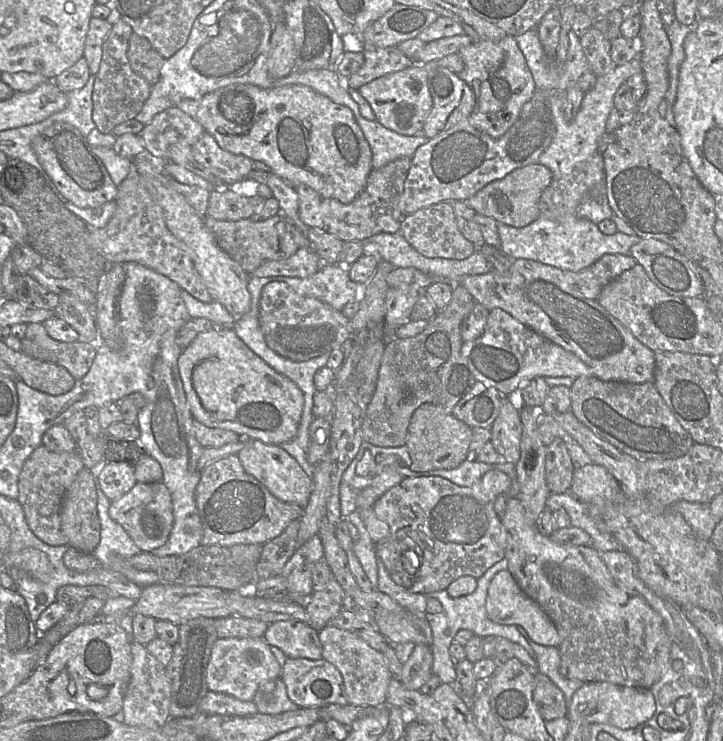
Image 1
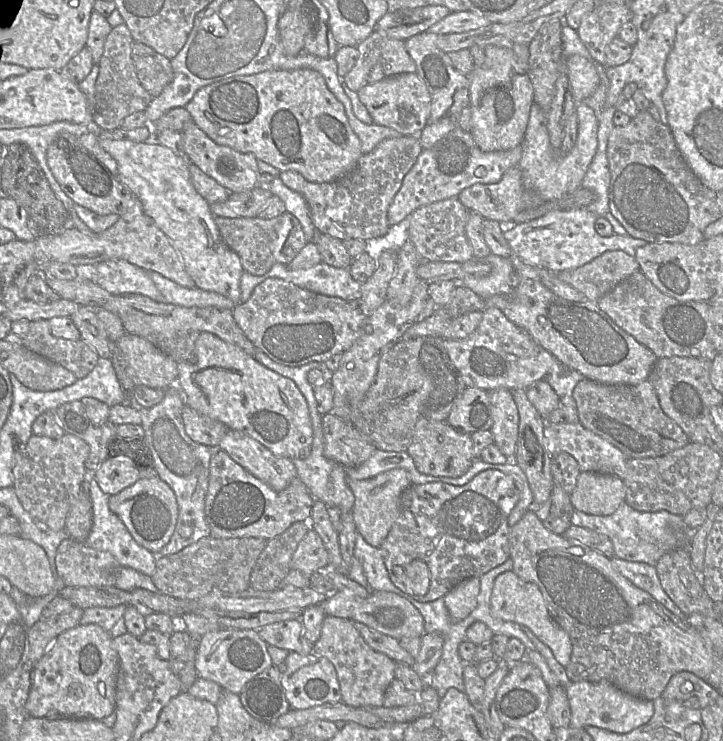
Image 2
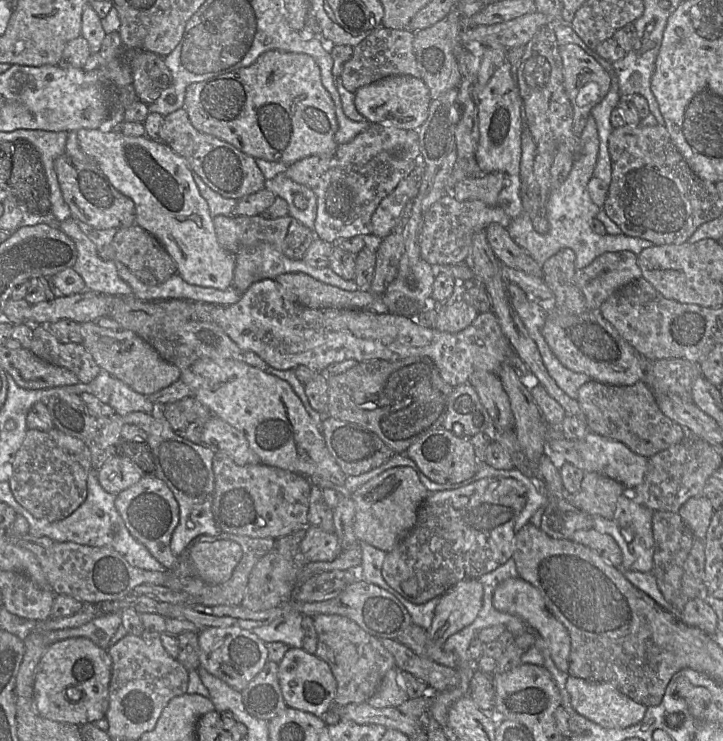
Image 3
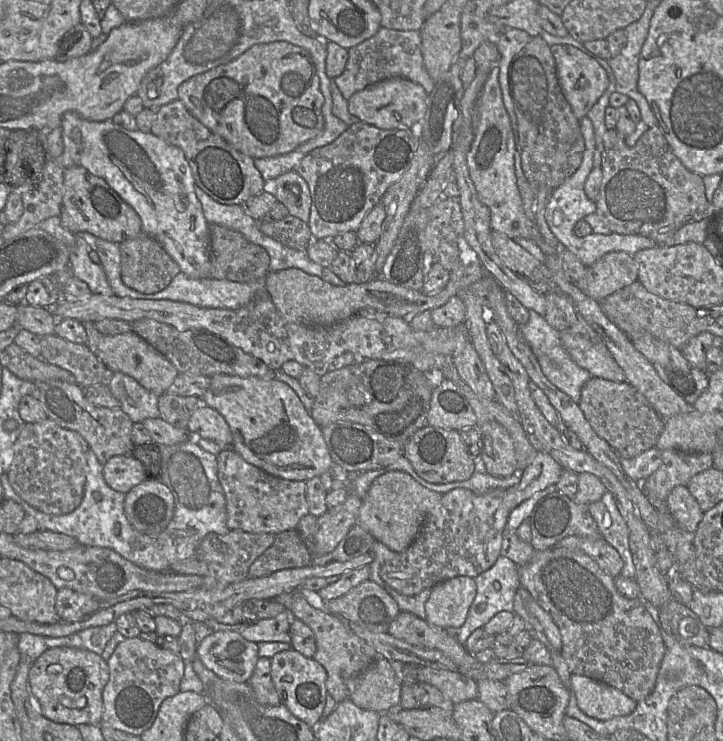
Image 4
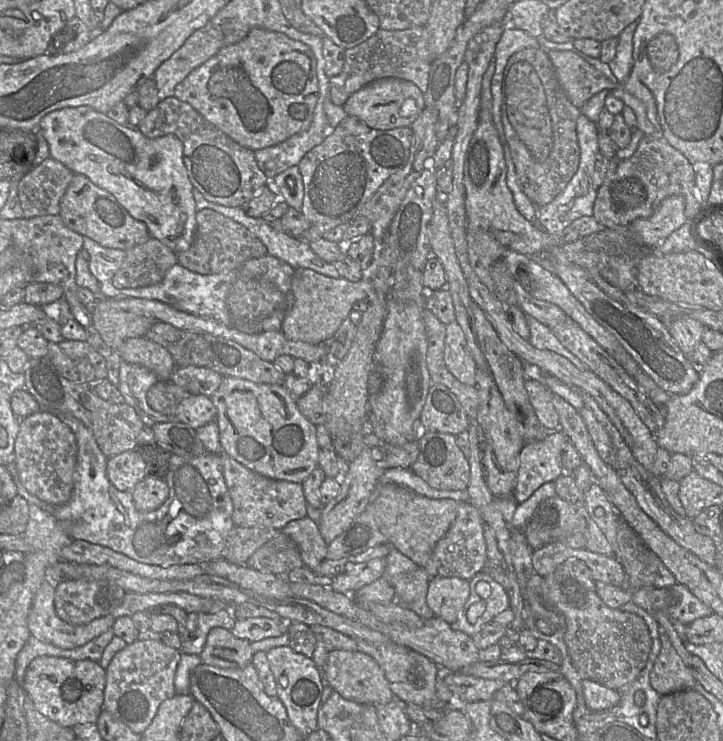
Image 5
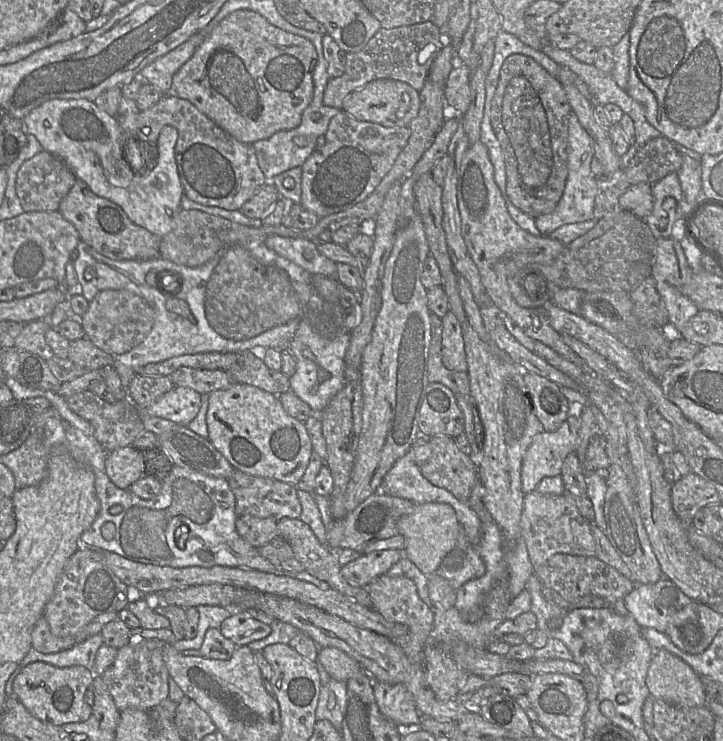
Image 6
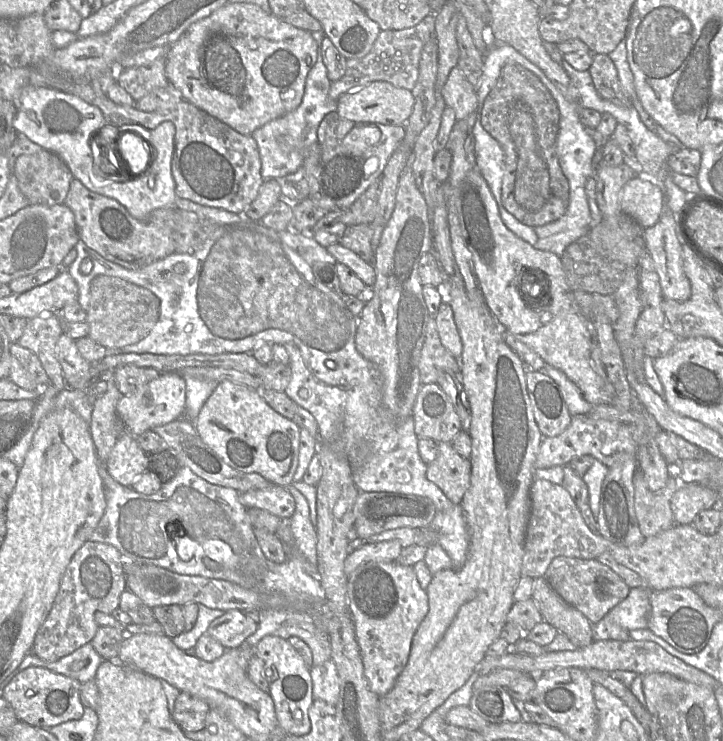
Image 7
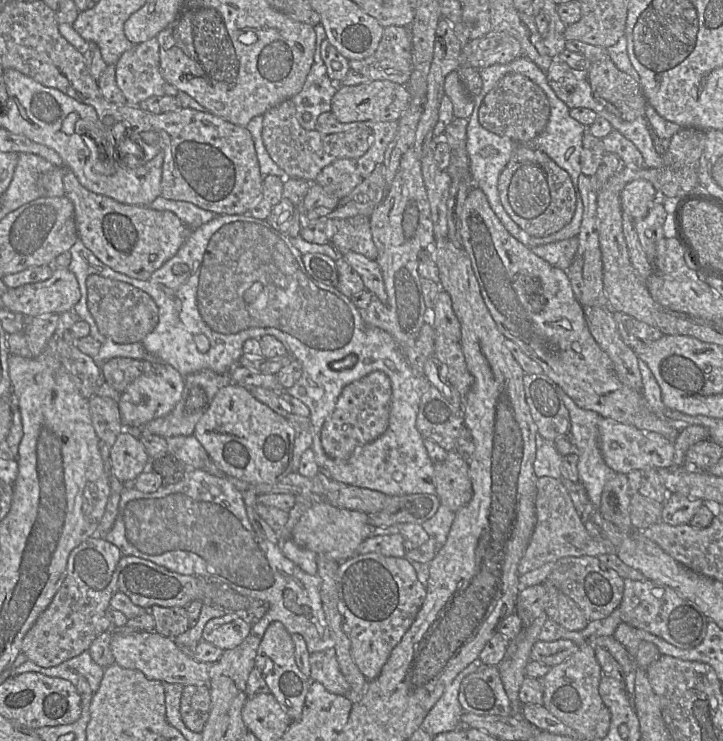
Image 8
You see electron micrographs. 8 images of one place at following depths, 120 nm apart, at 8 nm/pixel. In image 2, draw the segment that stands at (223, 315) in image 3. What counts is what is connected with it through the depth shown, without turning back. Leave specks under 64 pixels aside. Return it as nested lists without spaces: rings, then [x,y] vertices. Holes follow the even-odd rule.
[[[268,278],[258,284],[250,298],[235,305],[232,315],[243,334],[253,345],[274,362],[284,366],[298,367],[311,362],[326,362],[335,354],[347,351],[357,340],[367,316],[354,309],[350,301],[316,294],[280,278]],[[486,307],[477,329],[464,339],[445,339],[447,353],[464,378],[466,387],[487,391],[498,388],[526,389],[554,372],[566,369],[550,352],[540,347],[523,329],[496,307]]]

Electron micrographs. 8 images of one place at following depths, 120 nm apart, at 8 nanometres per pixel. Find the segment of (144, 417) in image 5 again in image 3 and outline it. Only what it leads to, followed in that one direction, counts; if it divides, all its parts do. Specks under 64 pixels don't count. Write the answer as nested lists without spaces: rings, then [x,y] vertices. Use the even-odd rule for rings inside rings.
[[[119,379],[115,381],[109,405],[122,417],[136,411],[151,414],[154,408],[159,408],[148,396],[136,392]]]

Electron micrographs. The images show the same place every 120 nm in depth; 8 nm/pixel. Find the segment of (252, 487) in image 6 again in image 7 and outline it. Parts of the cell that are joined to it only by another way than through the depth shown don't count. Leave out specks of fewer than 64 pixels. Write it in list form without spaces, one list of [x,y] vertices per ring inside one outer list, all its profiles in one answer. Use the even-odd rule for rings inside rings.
[[[272,484],[266,489],[239,493],[240,502],[247,508],[259,508],[278,516],[290,519],[295,512],[295,500],[287,487]]]

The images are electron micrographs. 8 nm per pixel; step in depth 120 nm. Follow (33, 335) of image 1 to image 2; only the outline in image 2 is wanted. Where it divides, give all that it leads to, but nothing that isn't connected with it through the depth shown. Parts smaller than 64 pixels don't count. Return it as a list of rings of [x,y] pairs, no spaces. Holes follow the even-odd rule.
[[[48,320],[30,322],[23,346],[33,353],[72,372],[77,379],[85,378],[97,365],[98,354],[81,339],[67,340],[54,337]]]

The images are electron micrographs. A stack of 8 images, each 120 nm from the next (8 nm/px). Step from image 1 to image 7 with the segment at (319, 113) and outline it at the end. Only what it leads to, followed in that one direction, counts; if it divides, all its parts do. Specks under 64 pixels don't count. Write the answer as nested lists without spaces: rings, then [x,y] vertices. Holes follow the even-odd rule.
[[[229,3],[214,11],[211,15],[193,23],[183,35],[166,51],[165,73],[174,93],[179,97],[205,111],[212,117],[227,124],[232,129],[243,135],[251,135],[256,129],[264,124],[282,117],[295,110],[301,103],[305,92],[308,73],[317,61],[318,45],[311,32],[297,28],[272,13],[264,11],[260,6],[253,3]]]

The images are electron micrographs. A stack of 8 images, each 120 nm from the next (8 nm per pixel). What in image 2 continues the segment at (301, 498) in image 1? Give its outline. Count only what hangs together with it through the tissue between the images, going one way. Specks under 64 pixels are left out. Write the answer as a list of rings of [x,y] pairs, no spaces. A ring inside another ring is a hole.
[[[229,429],[218,448],[275,491],[285,489],[298,477],[291,459],[274,455],[264,445],[242,432]]]

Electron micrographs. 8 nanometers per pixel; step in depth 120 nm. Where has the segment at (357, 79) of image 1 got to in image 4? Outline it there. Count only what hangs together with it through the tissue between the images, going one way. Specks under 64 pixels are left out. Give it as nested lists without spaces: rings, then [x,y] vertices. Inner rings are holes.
[[[381,27],[372,37],[348,49],[348,61],[344,71],[334,81],[346,100],[370,85],[393,77],[409,79],[429,93],[434,87],[434,80],[425,69],[421,45],[420,31]]]

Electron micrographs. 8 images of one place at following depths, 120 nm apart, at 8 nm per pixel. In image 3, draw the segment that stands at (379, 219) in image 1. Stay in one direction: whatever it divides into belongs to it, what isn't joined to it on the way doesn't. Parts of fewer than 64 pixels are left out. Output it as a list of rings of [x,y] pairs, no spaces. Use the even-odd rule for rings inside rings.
[[[370,124],[352,141],[337,146],[332,154],[313,155],[287,167],[285,175],[309,187],[317,200],[313,232],[316,238],[335,244],[341,238],[372,234],[371,218],[379,203],[419,166],[419,137],[415,130],[403,130],[389,125]]]

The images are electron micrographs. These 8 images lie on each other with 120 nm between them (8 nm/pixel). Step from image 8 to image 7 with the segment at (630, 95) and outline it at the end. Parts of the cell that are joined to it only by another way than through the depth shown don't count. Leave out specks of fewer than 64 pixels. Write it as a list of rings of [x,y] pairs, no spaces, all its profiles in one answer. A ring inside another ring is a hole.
[[[600,53],[592,55],[592,64],[588,71],[599,95],[618,106],[632,106],[621,86],[615,64],[609,55]]]

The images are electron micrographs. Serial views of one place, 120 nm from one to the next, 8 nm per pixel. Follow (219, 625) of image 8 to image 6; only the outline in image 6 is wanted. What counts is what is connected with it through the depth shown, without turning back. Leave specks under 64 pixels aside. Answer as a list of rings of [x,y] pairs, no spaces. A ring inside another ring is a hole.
[[[234,611],[221,623],[219,630],[224,637],[242,646],[267,637],[272,627],[252,618],[245,611]]]

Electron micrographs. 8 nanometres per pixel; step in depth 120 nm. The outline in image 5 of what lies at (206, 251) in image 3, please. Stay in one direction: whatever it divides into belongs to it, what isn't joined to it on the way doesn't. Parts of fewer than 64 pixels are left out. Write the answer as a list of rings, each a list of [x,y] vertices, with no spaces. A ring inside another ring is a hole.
[[[90,106],[66,107],[45,115],[39,129],[46,139],[50,156],[74,174],[88,177],[96,186],[110,192],[135,219],[147,226],[151,237],[158,239],[176,254],[187,251],[196,232],[196,202],[183,162],[183,143],[173,134],[148,138],[138,128],[119,124],[107,114]]]

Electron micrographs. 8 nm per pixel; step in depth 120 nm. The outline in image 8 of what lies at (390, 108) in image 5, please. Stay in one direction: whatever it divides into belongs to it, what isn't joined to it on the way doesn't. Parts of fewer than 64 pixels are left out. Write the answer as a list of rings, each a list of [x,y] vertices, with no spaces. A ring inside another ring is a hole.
[[[377,80],[355,86],[339,86],[331,100],[331,113],[342,123],[398,121],[407,110],[411,94],[406,85]]]

